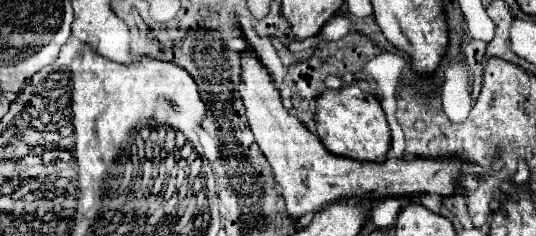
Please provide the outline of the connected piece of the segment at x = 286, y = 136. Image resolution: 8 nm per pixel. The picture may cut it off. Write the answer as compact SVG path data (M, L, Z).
M246 51L242 55L242 83L240 97L246 105L248 125L254 131L256 143L266 155L274 169L274 179L282 187L282 197L292 219L304 217L314 209L324 207L336 199L346 199L360 193L380 193L380 195L412 195L412 193L438 193L452 195L458 187L462 175L462 161L458 159L386 159L386 161L354 161L350 157L340 157L322 145L322 141L310 133L298 117L290 115L280 99L268 69L262 61Z

